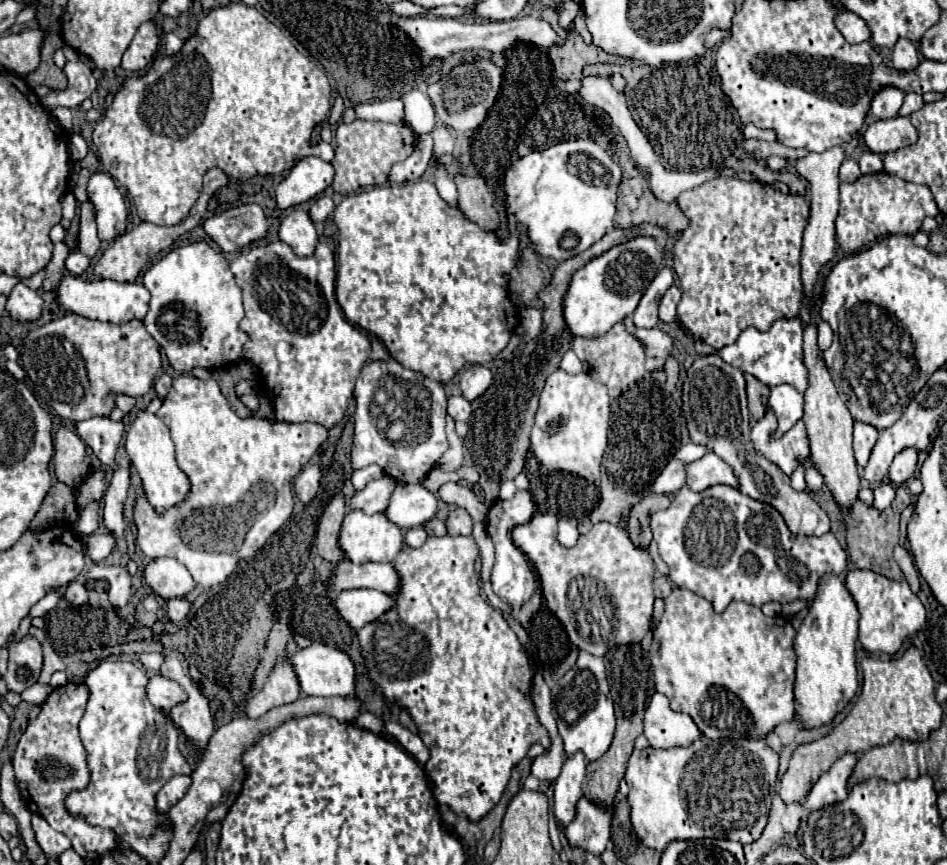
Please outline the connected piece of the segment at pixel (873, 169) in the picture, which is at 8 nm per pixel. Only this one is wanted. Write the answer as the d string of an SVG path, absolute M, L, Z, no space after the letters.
M863 152L861 160L859 160L859 168L863 174L877 174L883 170L883 160L879 154L873 152Z

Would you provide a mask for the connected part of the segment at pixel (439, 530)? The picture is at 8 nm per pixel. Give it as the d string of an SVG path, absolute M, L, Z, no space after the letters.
M431 518L427 524L425 524L425 530L429 536L445 536L447 530L445 530L445 522L439 520L439 518Z

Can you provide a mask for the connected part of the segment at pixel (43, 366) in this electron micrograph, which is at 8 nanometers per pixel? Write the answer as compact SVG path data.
M65 314L61 318L31 330L21 346L21 366L35 384L35 394L41 396L49 408L53 408L61 418L71 422L89 420L95 416L107 418L115 408L115 394L129 394L135 398L145 396L161 368L159 344L145 330L141 320L131 320L127 324L111 324L99 320L87 320L77 314Z

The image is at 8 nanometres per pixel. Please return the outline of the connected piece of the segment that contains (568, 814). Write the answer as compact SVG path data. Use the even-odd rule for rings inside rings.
M577 752L573 758L567 758L563 764L563 770L559 778L555 780L555 820L559 826L567 828L571 820L575 820L575 808L579 798L583 796L581 784L585 778L585 756L583 752Z

